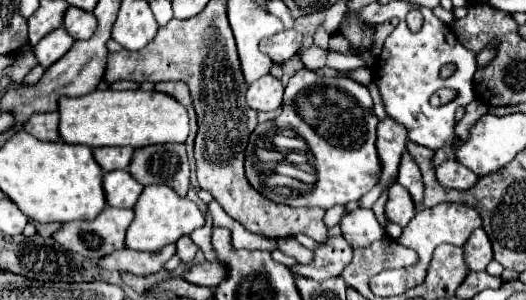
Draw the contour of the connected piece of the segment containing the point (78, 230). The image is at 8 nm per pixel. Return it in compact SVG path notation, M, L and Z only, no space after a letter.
M105 207L93 221L65 223L53 237L65 249L97 261L113 251L125 249L125 231L133 215L133 209Z

